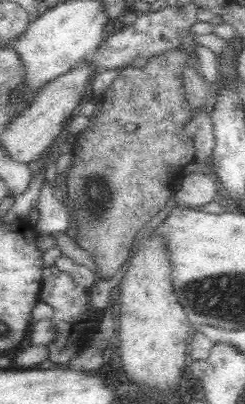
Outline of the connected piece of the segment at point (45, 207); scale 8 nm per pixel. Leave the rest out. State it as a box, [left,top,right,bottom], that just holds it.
[36,177,68,235]

